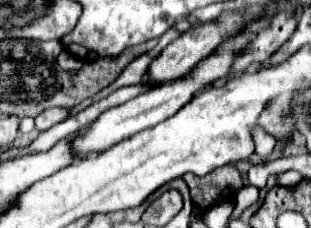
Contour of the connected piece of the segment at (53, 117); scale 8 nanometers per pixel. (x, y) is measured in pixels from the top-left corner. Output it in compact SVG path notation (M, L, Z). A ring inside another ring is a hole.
M48 108L46 112L42 112L42 114L36 118L36 130L38 130L38 132L48 130L48 128L52 128L54 124L66 120L68 116L70 116L70 112L64 110L64 108Z

